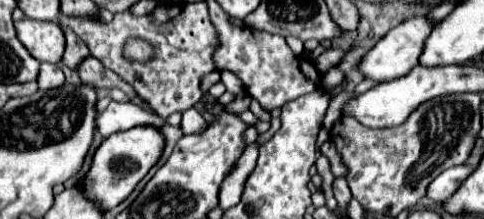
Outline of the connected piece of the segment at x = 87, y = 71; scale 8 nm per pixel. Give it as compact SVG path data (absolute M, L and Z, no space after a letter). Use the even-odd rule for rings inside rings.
M88 55L80 65L78 65L78 75L82 79L82 83L86 85L94 85L96 89L110 89L110 87L116 87L116 89L122 89L130 99L136 97L136 91L126 83L122 81L114 71L106 69L96 57Z

